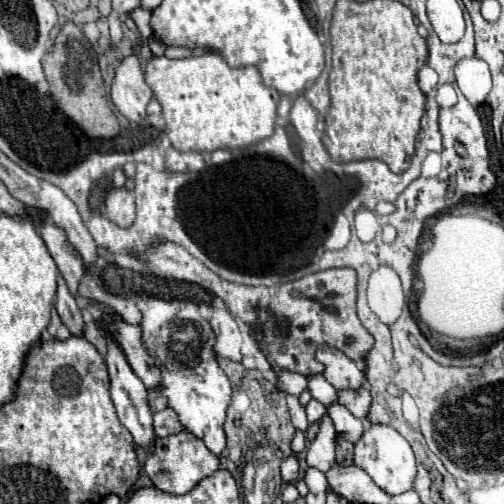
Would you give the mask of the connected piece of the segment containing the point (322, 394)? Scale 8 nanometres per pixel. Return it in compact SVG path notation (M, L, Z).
M307 375L307 383L309 383L309 391L311 391L313 399L321 401L323 405L329 405L329 403L337 401L335 387L329 385L323 375Z

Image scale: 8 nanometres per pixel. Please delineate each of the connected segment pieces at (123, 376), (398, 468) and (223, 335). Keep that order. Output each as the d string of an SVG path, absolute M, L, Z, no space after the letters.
M107 337L107 345L109 345L109 351L107 351L107 369L109 369L109 393L111 393L111 399L113 399L113 405L117 409L117 415L119 415L119 421L127 427L127 431L133 435L133 441L135 445L139 447L147 447L153 443L155 435L153 435L153 421L151 421L151 411L149 411L149 405L147 405L147 387L143 385L143 381L131 371L125 355L121 353L121 349L115 345L115 341L111 337Z
M371 425L355 443L355 465L361 467L385 493L399 495L413 487L415 479L415 455L411 445L389 425Z
M215 299L211 303L211 327L217 335L215 351L219 357L229 357L233 361L241 361L241 329L237 317L223 305L223 301Z

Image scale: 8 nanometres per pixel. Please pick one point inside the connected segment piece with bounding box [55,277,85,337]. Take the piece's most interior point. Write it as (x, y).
(65, 303)

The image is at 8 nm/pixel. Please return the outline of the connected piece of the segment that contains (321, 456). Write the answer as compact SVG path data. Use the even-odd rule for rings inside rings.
M321 421L317 437L309 443L309 449L307 449L309 467L315 467L325 473L337 463L335 461L335 439L337 439L335 427L331 423Z

